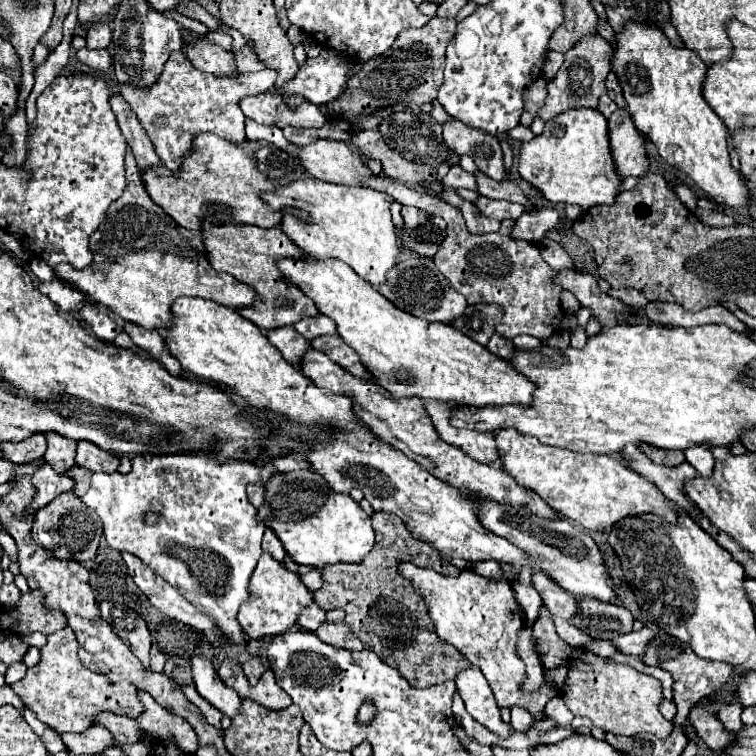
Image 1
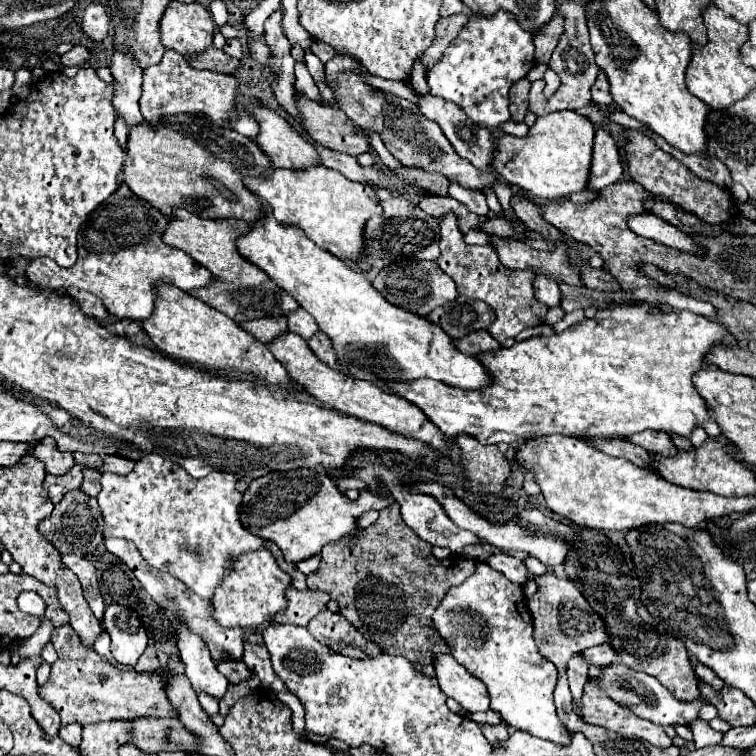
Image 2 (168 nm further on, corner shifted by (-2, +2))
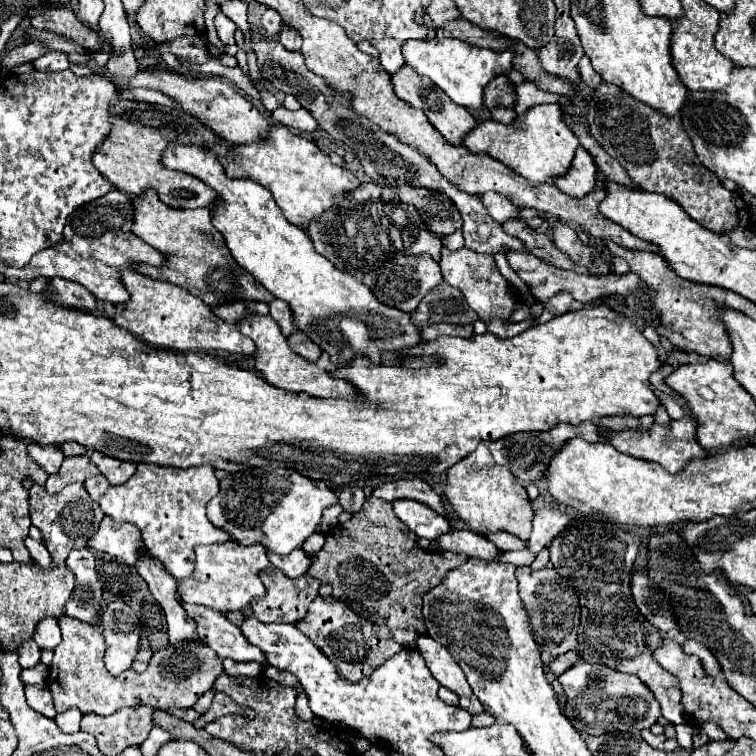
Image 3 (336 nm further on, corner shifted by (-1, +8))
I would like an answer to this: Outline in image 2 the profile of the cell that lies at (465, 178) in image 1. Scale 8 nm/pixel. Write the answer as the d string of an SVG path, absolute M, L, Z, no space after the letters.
M450 184L448 194L454 200L462 202L464 206L468 206L478 216L488 216L490 214L490 208L486 204L486 196L480 196L480 192L464 192L464 188L456 188L456 184Z

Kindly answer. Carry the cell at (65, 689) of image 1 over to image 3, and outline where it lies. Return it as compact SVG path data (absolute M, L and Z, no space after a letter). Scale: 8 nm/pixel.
M61 616L59 628L63 632L63 642L55 648L55 658L49 666L49 676L45 680L53 694L55 710L59 714L73 706L77 706L81 714L95 712L101 716L111 716L121 708L141 704L159 710L171 710L167 706L193 708L197 698L205 694L213 686L215 678L223 672L217 654L199 640L183 646L167 646L155 652L147 670L141 674L131 668L119 676L113 676L107 672L103 662L105 642L99 628L79 622L71 616Z

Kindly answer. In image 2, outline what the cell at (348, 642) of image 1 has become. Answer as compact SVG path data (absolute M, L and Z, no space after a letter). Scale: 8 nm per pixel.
M324 610L316 614L306 628L320 644L332 648L342 656L362 660L382 654L380 646L370 640L364 640L364 636L342 614Z

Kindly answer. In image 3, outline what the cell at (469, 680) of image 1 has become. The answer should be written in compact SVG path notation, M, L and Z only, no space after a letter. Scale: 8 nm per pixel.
M421 636L417 640L417 648L441 686L449 688L457 696L471 694L471 686L467 686L463 670L459 670L459 664L451 658L451 654L447 654L445 646L439 646L439 642L429 636Z

